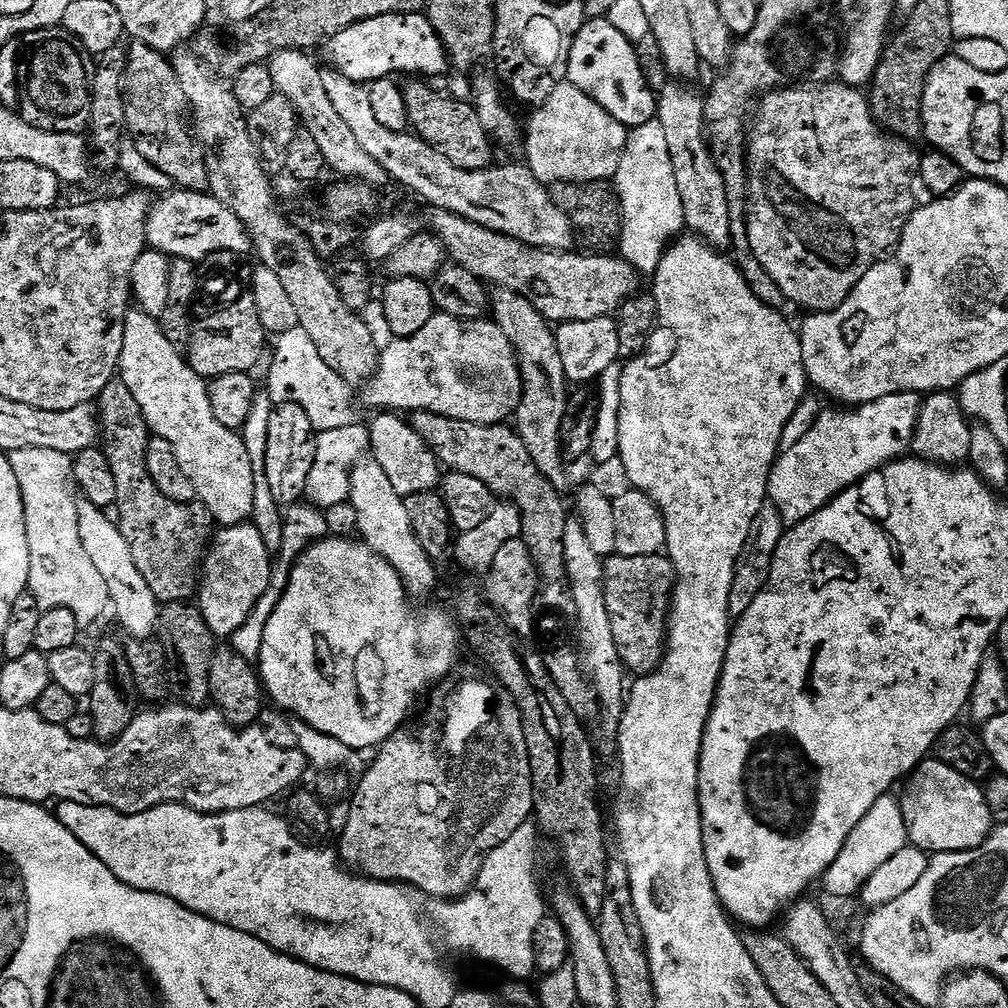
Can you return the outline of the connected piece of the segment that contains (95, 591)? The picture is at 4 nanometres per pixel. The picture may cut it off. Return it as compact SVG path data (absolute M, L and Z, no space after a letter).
M14 450L8 461L18 478L26 514L26 538L30 542L28 591L45 608L70 608L85 625L92 624L110 601L102 574L90 562L82 538L78 538L77 499L70 485L72 462L67 452L58 450Z

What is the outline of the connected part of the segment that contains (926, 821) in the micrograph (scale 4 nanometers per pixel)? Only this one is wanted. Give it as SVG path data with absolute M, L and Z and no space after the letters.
M926 758L907 777L903 785L904 793L899 793L900 809L906 826L908 844L920 848L929 854L937 852L965 852L982 846L984 839L992 832L994 821L990 814L990 806L986 806L983 787L977 781L963 777L950 766L944 765L937 758Z

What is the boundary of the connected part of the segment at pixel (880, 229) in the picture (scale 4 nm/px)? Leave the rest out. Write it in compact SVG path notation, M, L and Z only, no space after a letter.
M812 82L807 86L777 88L759 101L748 133L748 237L754 258L758 258L758 262L762 262L762 270L778 282L778 290L782 290L789 305L808 308L804 310L812 314L833 312L842 306L842 302L846 302L857 282L900 243L900 236L918 207L916 196L912 193L912 183L915 185L918 180L920 156L912 148L915 147L909 141L889 136L877 124L872 116L872 107L868 105L868 97L861 89L851 88L843 82Z

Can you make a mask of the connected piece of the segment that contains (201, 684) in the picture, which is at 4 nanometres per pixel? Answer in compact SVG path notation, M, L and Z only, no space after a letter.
M179 600L165 604L160 609L158 625L159 647L166 661L166 684L177 701L191 708L205 707L211 701L210 662L218 647L217 637L213 636L202 618L195 603Z

